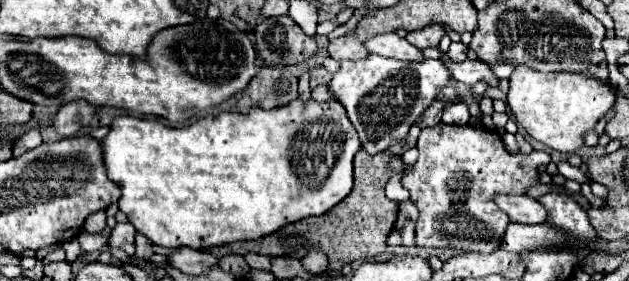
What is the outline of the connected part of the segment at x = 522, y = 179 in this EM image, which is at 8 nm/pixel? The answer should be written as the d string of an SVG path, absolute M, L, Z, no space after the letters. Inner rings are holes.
M440 122L440 124L432 126L432 128L422 128L416 148L418 148L420 156L418 156L416 164L412 168L408 168L408 172L402 176L402 186L408 188L410 198L414 200L414 204L416 204L416 208L420 212L420 216L416 220L416 244L418 246L430 246L430 248L468 248L468 250L474 250L474 252L494 252L498 248L498 244L500 244L500 238L504 236L504 230L506 230L510 218L500 208L496 208L496 204L492 202L492 196L498 194L498 192L502 192L502 194L524 194L530 186L538 184L538 166L550 162L550 154L538 152L538 150L534 150L532 154L514 154L512 156L512 154L506 152L506 148L502 144L502 138L498 136L496 130L488 130L486 126L470 126L470 124L456 126L456 124Z

